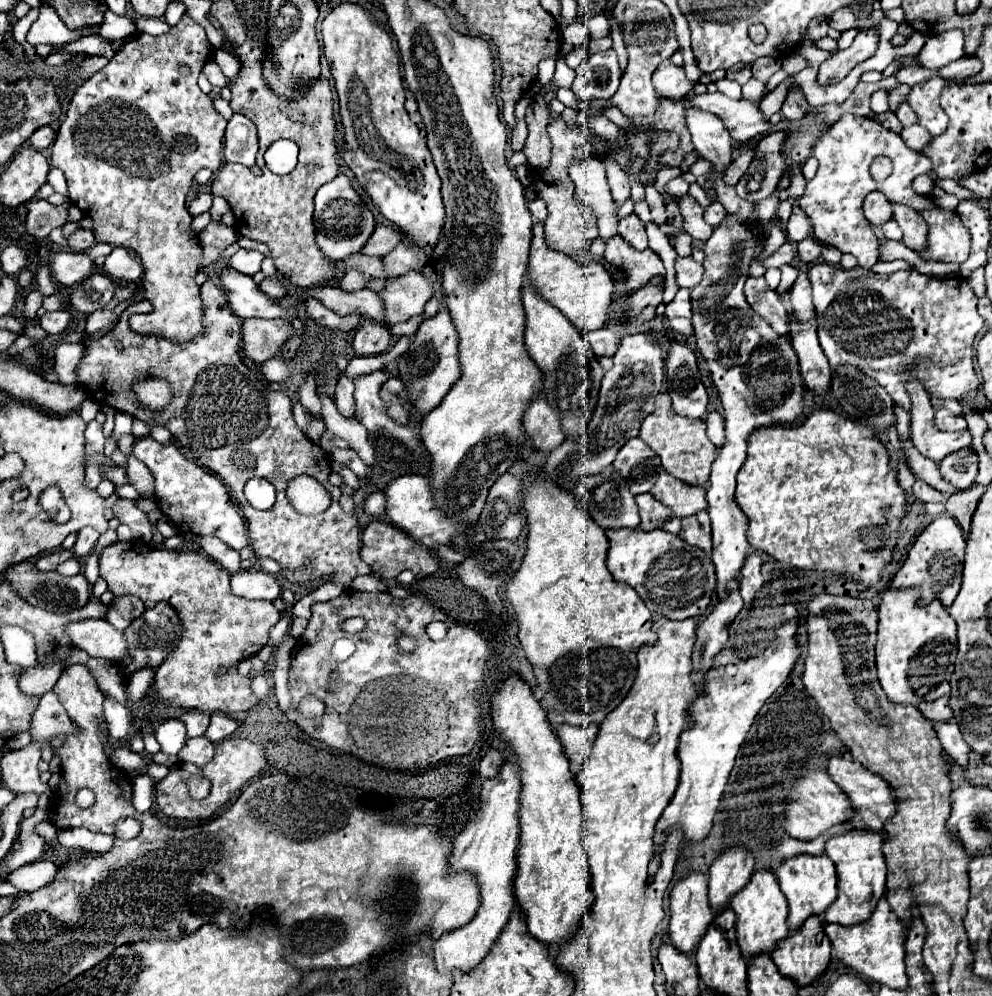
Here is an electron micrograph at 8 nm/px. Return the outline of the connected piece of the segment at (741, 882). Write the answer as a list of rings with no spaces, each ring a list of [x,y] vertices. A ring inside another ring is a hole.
[[[740,848],[726,850],[710,866],[708,898],[714,914],[730,906],[732,896],[738,894],[750,882],[752,872],[754,872],[754,856]]]

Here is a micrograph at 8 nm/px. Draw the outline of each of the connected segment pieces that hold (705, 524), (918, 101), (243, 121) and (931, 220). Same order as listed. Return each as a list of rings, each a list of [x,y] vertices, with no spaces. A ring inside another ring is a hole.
[[[696,512],[694,516],[682,518],[682,530],[678,534],[682,540],[686,540],[686,544],[690,546],[698,546],[704,552],[710,552],[712,548],[712,536],[710,536],[710,518],[708,514]]]
[[[932,78],[922,86],[914,86],[908,96],[908,104],[916,112],[918,124],[930,134],[944,132],[948,126],[948,118],[940,108],[940,94],[946,84],[950,82],[944,78]]]
[[[234,114],[226,126],[224,138],[226,162],[240,162],[244,166],[254,166],[256,150],[258,150],[258,136],[254,122],[242,114]]]
[[[934,208],[934,212],[920,214],[928,224],[926,248],[918,252],[920,258],[962,264],[970,252],[970,234],[956,212]]]

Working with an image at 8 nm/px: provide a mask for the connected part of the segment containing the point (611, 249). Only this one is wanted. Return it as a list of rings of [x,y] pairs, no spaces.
[[[614,234],[606,240],[604,258],[614,268],[626,272],[626,276],[628,276],[626,292],[628,294],[642,288],[650,278],[666,274],[664,264],[656,252],[652,252],[650,248],[646,248],[642,252],[634,252],[634,248],[630,248],[630,244],[626,244],[626,240],[622,240],[622,236],[618,236],[618,234]]]

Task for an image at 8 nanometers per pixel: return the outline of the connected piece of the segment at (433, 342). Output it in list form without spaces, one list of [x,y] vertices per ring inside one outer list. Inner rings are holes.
[[[442,308],[434,318],[428,318],[420,324],[418,332],[414,334],[414,342],[410,344],[408,352],[398,362],[400,380],[408,388],[410,402],[416,406],[420,414],[428,414],[436,408],[448,390],[460,378],[460,358],[458,358],[458,332],[452,324],[448,308]]]

